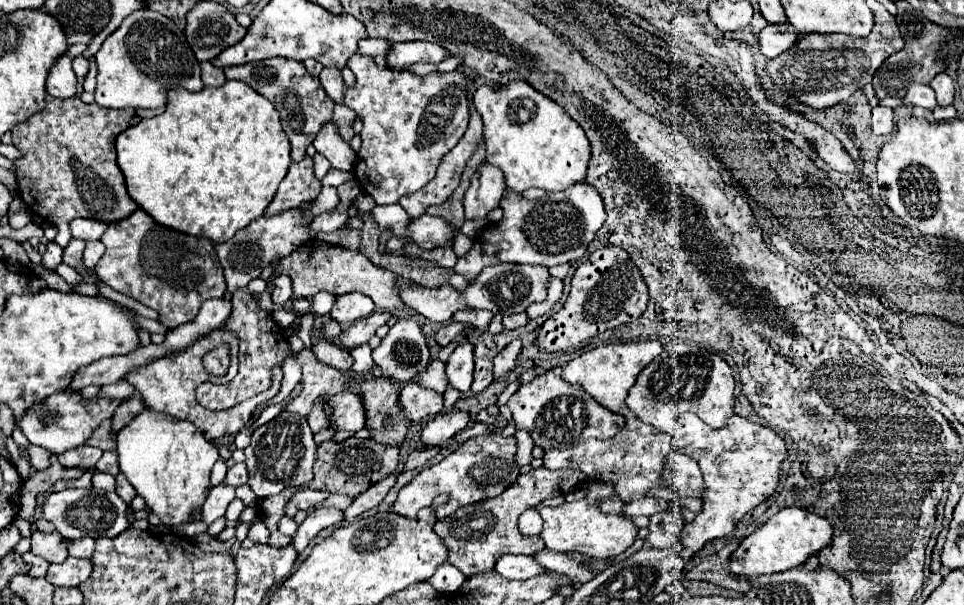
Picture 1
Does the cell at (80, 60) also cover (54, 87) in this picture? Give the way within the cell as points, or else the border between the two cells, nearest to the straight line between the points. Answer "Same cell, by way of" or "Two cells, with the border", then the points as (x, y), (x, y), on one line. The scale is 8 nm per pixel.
Two cells, with the border (72, 58), (72, 68), (77, 78), (77, 95)

